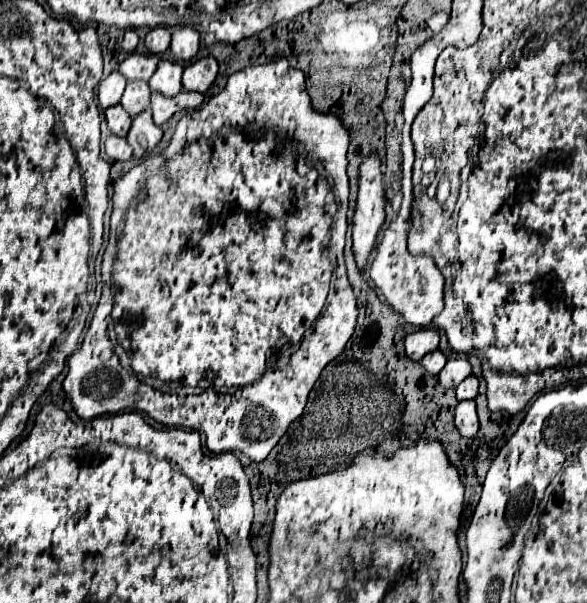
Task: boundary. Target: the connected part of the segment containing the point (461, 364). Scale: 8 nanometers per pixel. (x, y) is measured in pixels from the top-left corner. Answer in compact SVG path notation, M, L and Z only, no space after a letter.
M452 358L446 362L444 370L438 374L438 382L444 388L456 388L470 374L472 374L472 366L468 358Z

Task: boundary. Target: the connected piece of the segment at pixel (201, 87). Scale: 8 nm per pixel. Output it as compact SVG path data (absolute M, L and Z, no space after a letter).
M212 56L200 58L198 62L186 66L182 76L182 86L184 90L204 94L216 80L216 74L218 74L218 62Z

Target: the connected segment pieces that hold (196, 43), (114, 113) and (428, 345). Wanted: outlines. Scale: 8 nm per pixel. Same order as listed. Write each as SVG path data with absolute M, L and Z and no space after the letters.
M176 28L172 32L172 54L176 60L190 60L200 48L200 34L194 28Z
M112 106L112 108L106 108L104 110L104 116L106 116L106 122L108 122L108 128L114 132L114 134L120 134L120 136L126 136L128 130L130 130L130 114L120 106Z
M424 328L424 330L418 330L414 334L408 334L406 336L406 354L410 360L422 360L428 352L436 350L440 344L440 334L438 330L432 330L432 328Z

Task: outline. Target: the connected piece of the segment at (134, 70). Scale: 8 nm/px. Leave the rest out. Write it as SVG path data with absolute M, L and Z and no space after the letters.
M132 52L118 64L118 72L126 80L150 80L150 76L156 72L158 60L160 58L156 54Z

